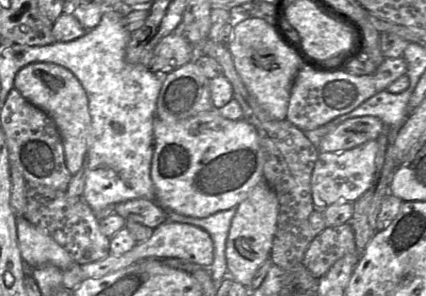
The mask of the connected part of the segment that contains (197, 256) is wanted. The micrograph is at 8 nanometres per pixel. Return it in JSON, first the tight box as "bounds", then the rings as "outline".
{"bounds":[81,221,214,279],"outline":[[[166,221],[154,229],[152,236],[147,241],[137,243],[130,251],[119,256],[109,254],[101,261],[81,265],[81,270],[84,279],[96,279],[148,258],[180,258],[209,268],[214,259],[214,243],[209,233],[200,227]]]}

